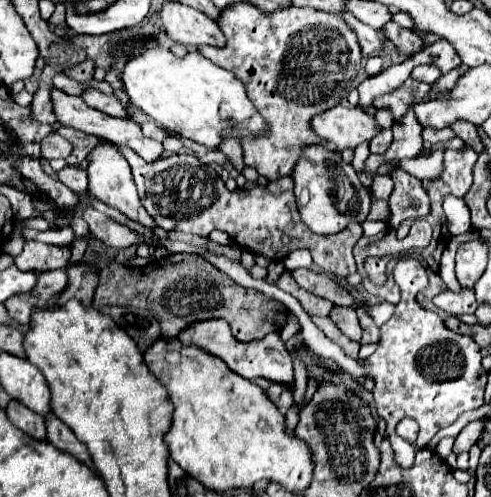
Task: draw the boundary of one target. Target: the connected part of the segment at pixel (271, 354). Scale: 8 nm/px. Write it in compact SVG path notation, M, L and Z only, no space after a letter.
M212 319L212 321L202 321L202 323L196 323L196 325L190 325L188 329L184 329L184 333L178 335L178 339L184 345L192 345L194 343L198 347L204 347L204 351L220 357L234 373L238 373L240 377L244 377L248 381L254 381L256 377L262 377L262 379L268 379L272 383L280 383L280 385L286 385L286 387L294 385L292 357L286 351L286 347L284 347L284 343L282 343L278 333L274 333L274 335L270 333L268 337L264 337L260 341L240 343L240 341L236 341L232 337L226 321Z

